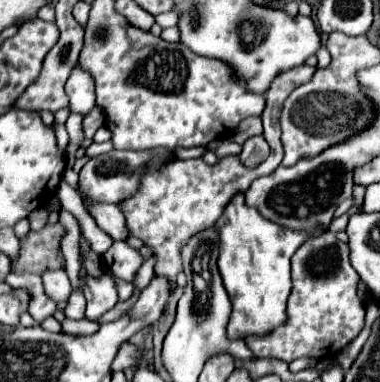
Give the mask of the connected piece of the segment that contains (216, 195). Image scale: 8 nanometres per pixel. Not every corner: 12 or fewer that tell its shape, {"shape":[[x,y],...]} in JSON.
{"shape":[[317,67],[277,75],[261,115],[271,153],[147,169],[119,207],[175,291],[183,245],[281,163],[279,115]]}

